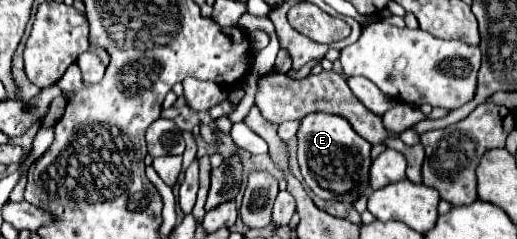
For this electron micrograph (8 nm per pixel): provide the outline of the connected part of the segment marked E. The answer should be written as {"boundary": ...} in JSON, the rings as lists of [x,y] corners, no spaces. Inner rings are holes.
{"boundary":[[[313,112],[301,120],[299,126],[299,166],[305,184],[323,200],[355,202],[363,194],[369,194],[369,170],[371,170],[371,144],[363,140],[347,120],[335,114]]]}

